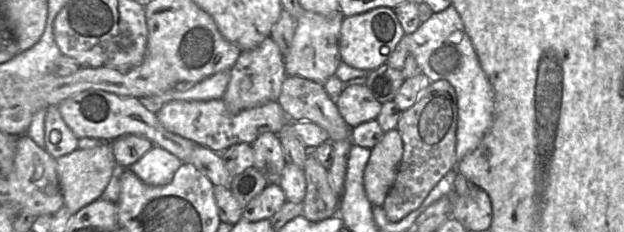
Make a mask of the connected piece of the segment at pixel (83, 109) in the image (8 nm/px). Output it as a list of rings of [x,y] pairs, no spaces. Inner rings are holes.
[[[85,90],[71,95],[58,104],[62,119],[74,135],[80,138],[96,138],[111,142],[124,135],[138,135],[149,139],[182,162],[187,162],[197,144],[167,131],[156,117],[135,97],[122,97],[102,90]]]

